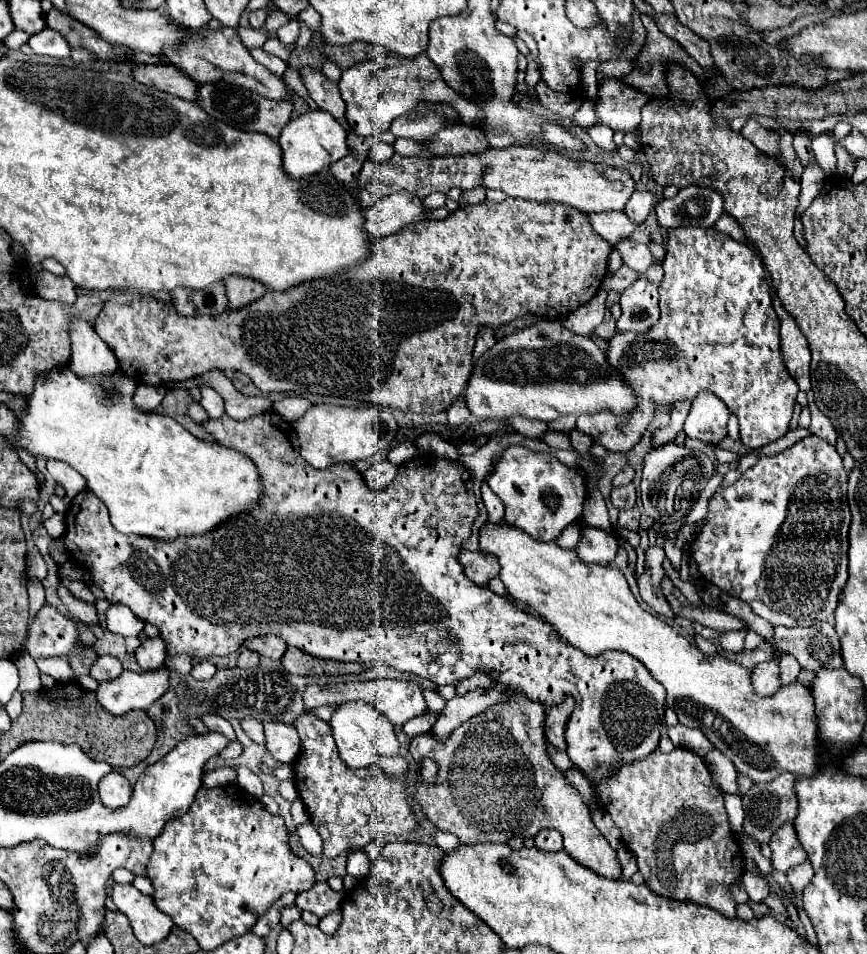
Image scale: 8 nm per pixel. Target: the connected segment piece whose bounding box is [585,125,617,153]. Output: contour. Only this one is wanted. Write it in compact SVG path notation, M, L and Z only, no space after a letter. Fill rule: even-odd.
M593 125L593 127L587 127L585 131L603 151L607 151L607 153L615 153L617 151L617 145L613 141L613 131L611 129L607 129L603 125Z

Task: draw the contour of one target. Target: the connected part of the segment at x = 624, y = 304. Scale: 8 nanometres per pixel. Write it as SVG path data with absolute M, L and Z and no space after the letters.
M645 275L621 293L619 305L623 309L623 315L617 321L619 333L647 333L647 329L659 323L659 291Z

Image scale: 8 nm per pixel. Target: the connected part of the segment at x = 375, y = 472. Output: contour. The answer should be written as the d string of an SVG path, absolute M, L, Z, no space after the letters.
M381 461L367 471L365 481L373 491L381 491L395 479L395 475L397 475L397 467L391 465L389 461Z

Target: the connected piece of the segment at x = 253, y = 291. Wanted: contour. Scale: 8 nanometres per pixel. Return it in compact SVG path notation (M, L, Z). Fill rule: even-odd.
M227 277L225 287L227 287L229 309L243 309L245 305L261 299L267 291L265 285L245 277Z

